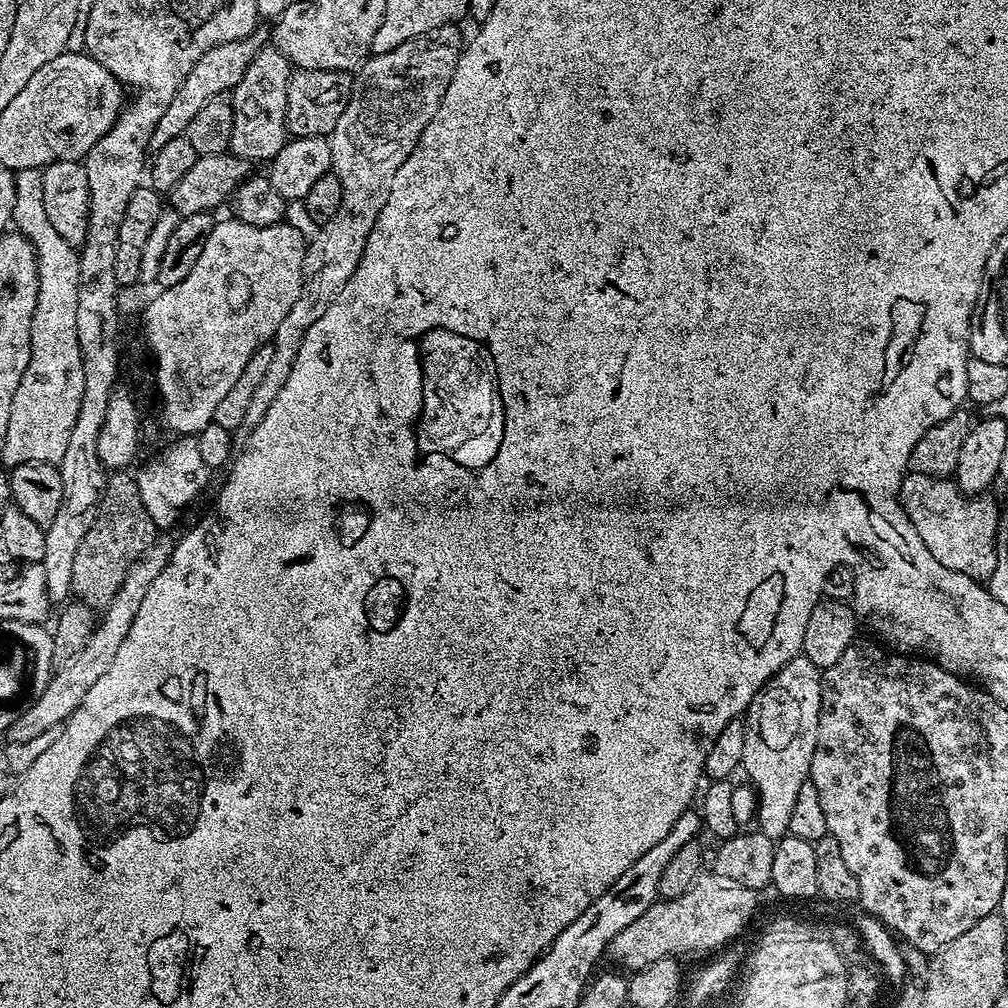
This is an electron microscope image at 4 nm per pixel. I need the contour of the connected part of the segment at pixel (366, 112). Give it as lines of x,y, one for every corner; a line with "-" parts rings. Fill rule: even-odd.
455,23
443,24
418,38
410,38
410,42
402,42
402,46
394,46
394,50
390,50
386,54
369,55
368,59
360,65
355,73
350,102
346,102
346,110
342,110
342,118
338,118
338,126
334,126
331,136
327,137
332,158
331,172
338,178
338,182
342,182
342,206
338,206
338,214
334,214
334,218
330,218
330,222
319,225
315,234
307,241
304,249
304,265
302,266
302,294
298,298
298,302
294,302
294,306
290,306
290,314
286,314
286,318
282,318
278,330
272,335
270,342
274,346
274,354
270,358
270,366
266,370
266,375
262,378
262,382
257,389
254,390
250,407
246,409
244,425
238,429
241,437
248,437
252,430
258,426
258,422
262,422
262,418
266,418
266,410
270,410
274,398
278,398
278,393
282,390
282,386
286,386
286,378
290,378
290,374
294,370
294,358
298,354
298,346
302,346
304,332
310,330
310,326
314,326
314,322
318,322
318,318
322,318
322,314
326,314
326,309
330,307
330,302
334,302
334,298
338,298
342,286
346,286
346,282
350,282
350,274
354,274
354,270
358,270
358,262
362,262
362,254
366,250
366,244
370,238
370,230
374,230
374,222
378,222
378,214
382,214
382,206
386,206
386,198
390,198
390,190
394,186
394,174
398,174
402,162
406,162
406,158
410,158
418,138
422,138
422,130
426,130
426,126
430,126
430,118
434,118
434,114
438,114
438,106
442,106
442,98
446,94
446,86
450,86
450,78
454,78
454,70
458,66
458,58
466,43
465,37
460,37
460,32
456,28
459,27

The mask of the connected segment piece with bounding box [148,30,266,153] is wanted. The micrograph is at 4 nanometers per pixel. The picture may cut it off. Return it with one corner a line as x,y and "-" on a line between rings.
257,30
241,40
222,42
218,46
206,50
206,54
202,54
202,58
198,58
198,62
194,62
194,70
190,70
190,74
186,74
182,86
178,86
178,94
174,94
174,102
170,102
170,107
162,113
162,119
158,122
158,126
154,126
154,134
150,136
148,143
149,149
153,153
162,150
162,146
166,146
166,142
170,142
170,138
185,135
190,122
198,115
198,110
202,110
202,106
206,106
206,102
210,102
210,98
231,93
232,89
238,86
238,82
242,82
242,74
246,74
250,62
254,62
254,58
260,53
261,48
265,47
266,40
264,40
262,32

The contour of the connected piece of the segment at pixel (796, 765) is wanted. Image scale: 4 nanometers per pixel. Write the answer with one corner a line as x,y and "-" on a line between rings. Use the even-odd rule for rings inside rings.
804,655
795,656
778,674
760,687
760,693
750,702
746,715
743,717
744,733
746,734
746,750
744,766
750,778
751,787
756,787
756,796
760,799
760,809
756,816
760,819
758,831
766,834
773,842
781,836
789,835
790,813
794,810
794,801
798,799
798,790
809,783
810,762
814,758
814,746
818,742
818,718
820,717
820,678
821,669
810,662

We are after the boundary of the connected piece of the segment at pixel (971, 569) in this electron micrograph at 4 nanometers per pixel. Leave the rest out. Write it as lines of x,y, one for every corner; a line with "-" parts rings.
909,471
900,487
900,505
910,518
918,538
926,550
950,570
966,574
972,580
988,582
995,577
1000,563
996,548
996,531
1000,528
1000,512
991,495
965,496
955,479
927,476

